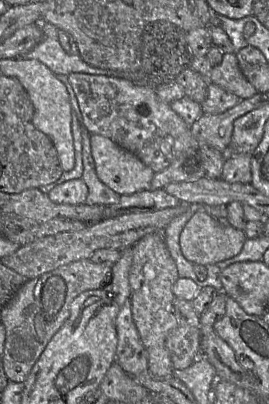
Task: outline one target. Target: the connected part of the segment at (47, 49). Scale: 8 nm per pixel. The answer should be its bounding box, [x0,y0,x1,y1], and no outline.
[23,19,145,81]

